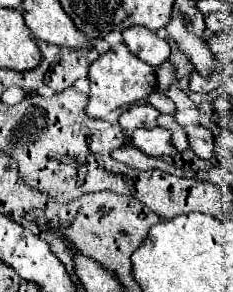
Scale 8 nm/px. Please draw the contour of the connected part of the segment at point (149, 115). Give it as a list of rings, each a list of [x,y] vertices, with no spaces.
[[[145,103],[145,105],[137,105],[137,107],[129,109],[129,111],[125,111],[125,113],[119,117],[119,123],[121,123],[121,127],[123,127],[127,133],[131,133],[131,131],[135,131],[135,129],[139,129],[139,127],[145,127],[145,129],[155,127],[159,115],[161,115],[161,113],[159,113],[153,105]]]

